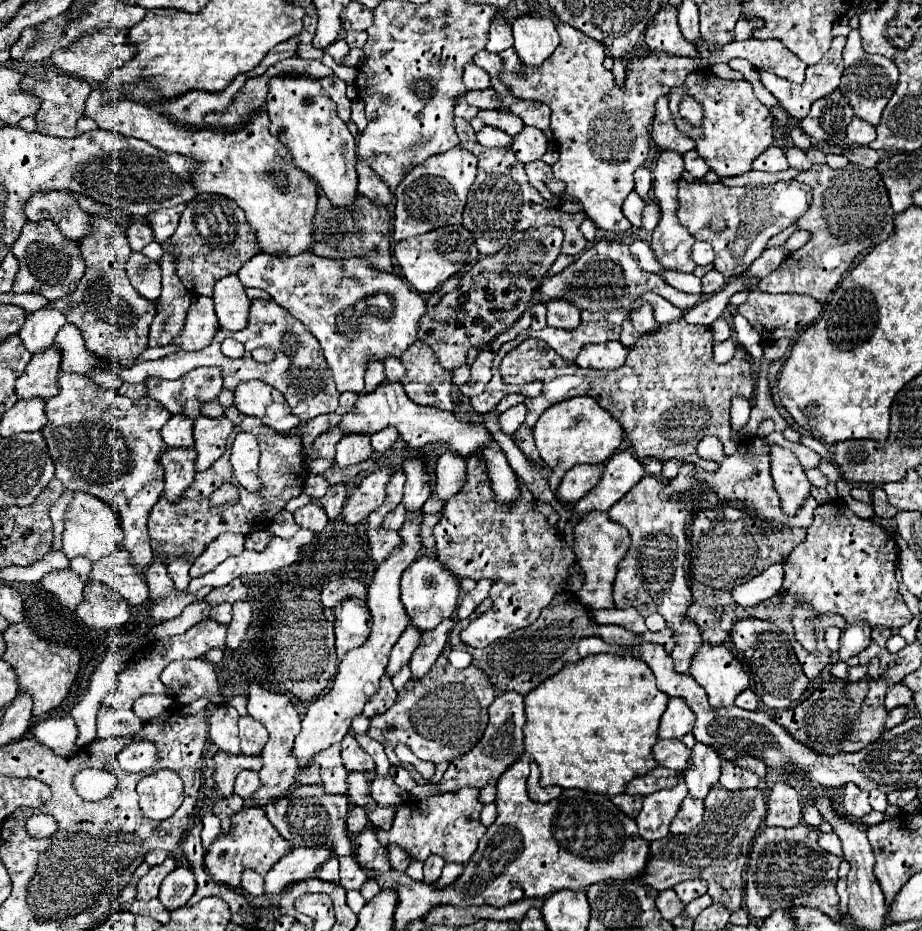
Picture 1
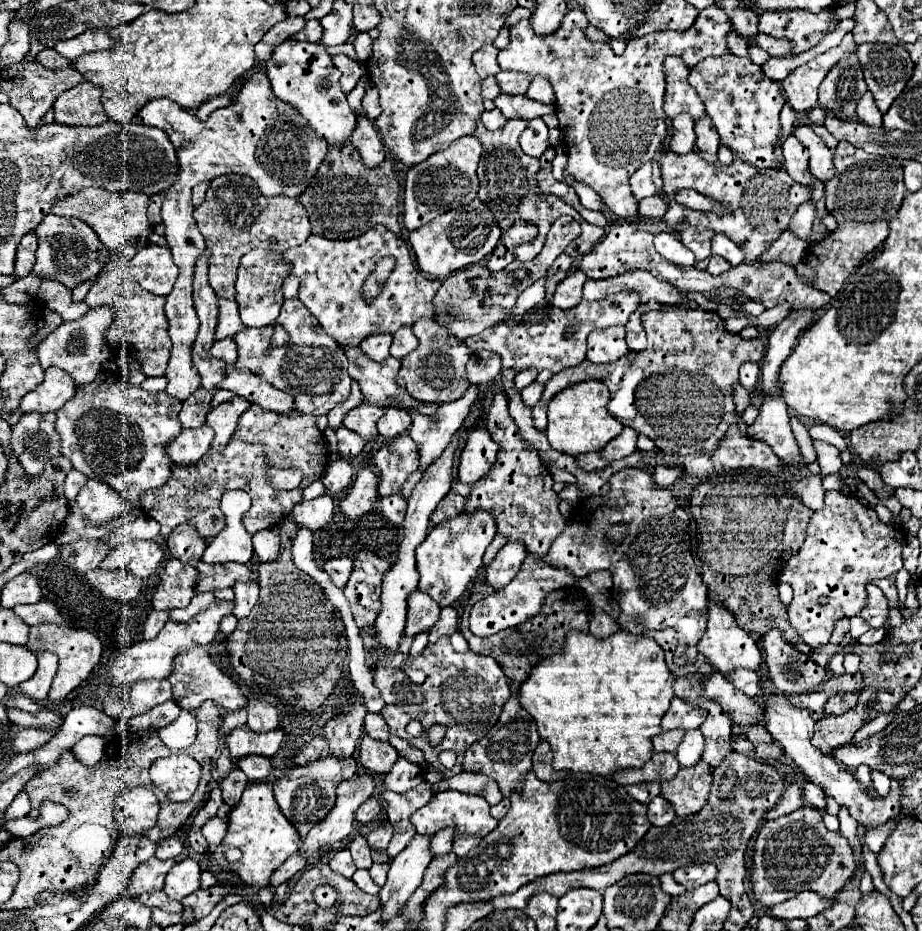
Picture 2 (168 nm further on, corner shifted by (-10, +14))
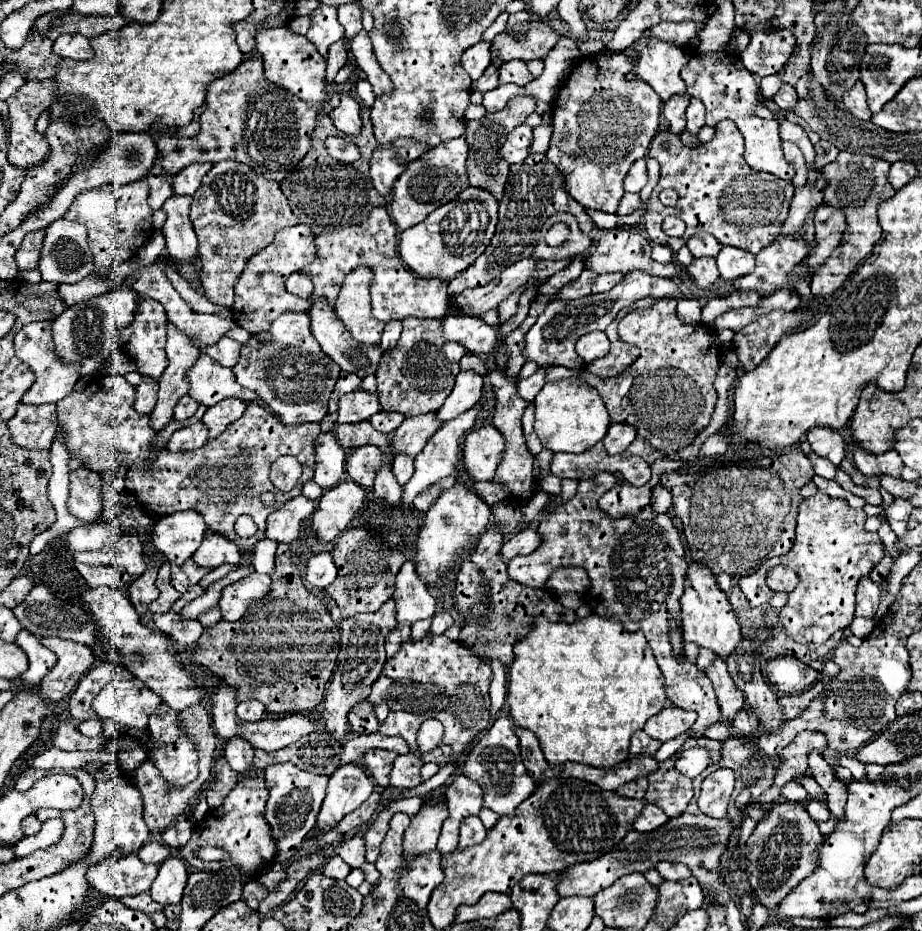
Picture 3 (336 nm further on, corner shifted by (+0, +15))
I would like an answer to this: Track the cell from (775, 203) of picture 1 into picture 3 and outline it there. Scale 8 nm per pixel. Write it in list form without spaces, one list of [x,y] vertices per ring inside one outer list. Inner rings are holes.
[[[720,121],[716,125],[714,139],[706,145],[700,145],[698,149],[682,145],[680,137],[668,133],[670,131],[660,131],[648,151],[648,155],[660,163],[660,181],[652,191],[644,213],[644,227],[650,241],[678,251],[694,233],[706,231],[714,235],[722,245],[732,245],[754,255],[770,245],[780,235],[778,229],[788,217],[794,187],[780,177],[774,177],[766,171],[752,171],[746,165],[742,157],[744,139],[732,121]],[[666,187],[676,189],[680,195],[674,207],[666,207],[658,199],[658,193]],[[668,215],[676,215],[686,223],[684,237],[670,237],[662,231],[662,221]]]

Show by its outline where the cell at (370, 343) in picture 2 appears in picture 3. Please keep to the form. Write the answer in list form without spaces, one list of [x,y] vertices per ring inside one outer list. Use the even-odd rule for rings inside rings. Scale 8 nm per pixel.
[[[370,267],[354,269],[336,299],[336,315],[346,325],[350,335],[364,345],[378,345],[384,323],[376,321],[370,313],[370,283],[374,273]]]

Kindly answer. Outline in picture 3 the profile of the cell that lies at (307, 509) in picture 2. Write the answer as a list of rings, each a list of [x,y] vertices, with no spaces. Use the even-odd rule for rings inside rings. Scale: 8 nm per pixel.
[[[296,497],[286,501],[280,509],[276,509],[274,513],[270,513],[268,517],[268,529],[266,529],[266,537],[272,537],[274,541],[294,541],[300,537],[304,523],[312,517],[314,513],[314,501],[306,499],[306,497]]]

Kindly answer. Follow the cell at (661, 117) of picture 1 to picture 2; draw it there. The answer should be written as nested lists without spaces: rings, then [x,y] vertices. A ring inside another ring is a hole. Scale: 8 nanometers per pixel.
[[[672,56],[664,62],[664,74],[666,74],[666,102],[664,112],[668,118],[674,118],[682,112],[692,114],[694,120],[704,116],[704,104],[696,90],[688,84],[690,68],[684,60]]]

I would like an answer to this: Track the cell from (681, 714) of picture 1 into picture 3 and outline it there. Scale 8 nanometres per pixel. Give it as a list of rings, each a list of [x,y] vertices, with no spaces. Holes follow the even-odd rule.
[[[666,707],[646,721],[644,731],[658,741],[668,741],[674,739],[678,733],[686,733],[694,725],[694,721],[696,721],[694,711],[684,711],[680,707]]]

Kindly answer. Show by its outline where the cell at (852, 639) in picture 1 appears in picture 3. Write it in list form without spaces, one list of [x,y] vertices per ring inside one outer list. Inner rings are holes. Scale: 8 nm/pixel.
[[[862,577],[856,589],[856,617],[874,617],[878,609],[880,587],[870,581],[870,577]]]

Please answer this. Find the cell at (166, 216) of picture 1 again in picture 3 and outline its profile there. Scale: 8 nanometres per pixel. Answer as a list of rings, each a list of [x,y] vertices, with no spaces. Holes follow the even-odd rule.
[[[190,165],[186,169],[182,169],[182,173],[178,173],[178,177],[174,179],[174,195],[186,195],[190,197],[198,187],[202,177],[206,175],[206,171],[210,171],[212,165]]]

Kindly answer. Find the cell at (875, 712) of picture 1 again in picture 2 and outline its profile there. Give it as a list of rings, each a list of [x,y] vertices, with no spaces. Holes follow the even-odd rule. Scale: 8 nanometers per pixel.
[[[864,690],[860,694],[860,704],[856,710],[850,710],[836,718],[822,718],[816,722],[816,730],[812,736],[812,746],[816,746],[822,754],[832,756],[832,750],[848,744],[852,736],[862,728],[866,716],[868,716],[868,702],[874,700],[874,690]]]

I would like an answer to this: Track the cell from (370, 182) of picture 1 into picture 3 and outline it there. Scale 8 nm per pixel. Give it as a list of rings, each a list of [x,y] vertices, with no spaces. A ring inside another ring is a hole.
[[[346,93],[340,95],[340,105],[330,113],[336,129],[344,135],[358,137],[362,129],[362,119],[360,119],[360,105]]]

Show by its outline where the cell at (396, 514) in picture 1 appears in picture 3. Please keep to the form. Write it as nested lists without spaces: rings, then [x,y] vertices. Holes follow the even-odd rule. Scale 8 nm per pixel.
[[[396,455],[394,457],[394,463],[392,463],[392,471],[396,475],[396,481],[400,485],[404,485],[410,477],[412,477],[412,471],[414,471],[414,465],[412,465],[412,459],[406,457],[406,455]]]

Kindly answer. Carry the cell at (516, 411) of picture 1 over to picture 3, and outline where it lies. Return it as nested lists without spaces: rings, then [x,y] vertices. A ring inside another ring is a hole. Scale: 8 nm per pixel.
[[[540,367],[532,377],[518,381],[518,395],[524,401],[534,401],[534,397],[538,395],[538,391],[544,387],[544,383],[546,383],[544,381],[544,371],[546,371],[546,367]]]

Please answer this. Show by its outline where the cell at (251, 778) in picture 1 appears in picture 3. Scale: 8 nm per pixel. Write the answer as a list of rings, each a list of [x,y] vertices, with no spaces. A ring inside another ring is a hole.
[[[228,741],[224,749],[224,757],[234,771],[246,773],[250,771],[254,761],[254,747],[246,745],[246,741]]]

